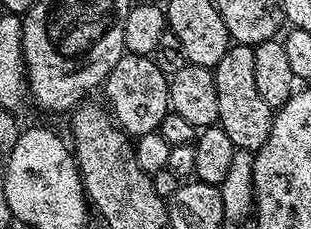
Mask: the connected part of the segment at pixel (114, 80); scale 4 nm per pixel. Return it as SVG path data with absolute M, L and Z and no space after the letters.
M124 53L108 73L104 81L105 102L118 126L131 137L157 131L160 121L170 110L170 80L156 69L153 58L148 55Z

